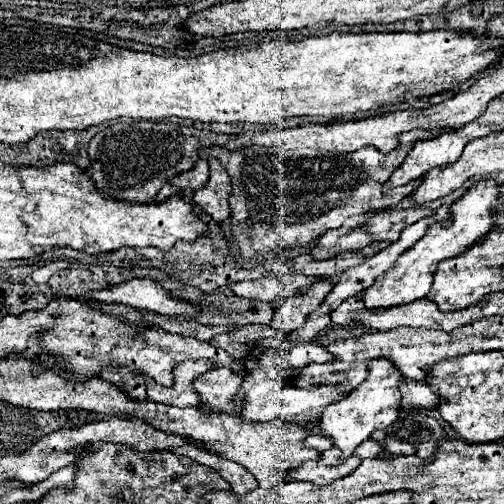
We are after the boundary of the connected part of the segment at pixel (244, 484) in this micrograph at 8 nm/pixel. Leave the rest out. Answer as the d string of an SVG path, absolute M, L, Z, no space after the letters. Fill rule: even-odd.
M182 445L182 447L172 449L172 451L190 457L196 463L202 463L202 465L212 467L216 473L222 475L224 481L230 483L234 495L246 495L248 491L254 491L258 487L258 481L254 479L254 475L244 465L240 465L240 463L234 463L230 459L224 459L224 457L220 457L216 453L208 453L204 449L194 447L194 445Z

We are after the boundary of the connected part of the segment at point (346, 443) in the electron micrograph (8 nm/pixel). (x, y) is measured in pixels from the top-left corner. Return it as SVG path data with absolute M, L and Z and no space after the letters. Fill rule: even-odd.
M372 359L368 367L368 377L360 383L360 387L352 389L340 403L328 405L322 413L320 429L334 441L334 447L342 449L344 459L350 457L354 449L362 441L366 441L374 429L384 429L394 423L400 411L400 371L396 371L396 367L392 367L392 363L388 363L386 359Z

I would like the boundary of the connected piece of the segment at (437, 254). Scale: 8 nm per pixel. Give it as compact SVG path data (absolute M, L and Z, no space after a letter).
M490 179L472 185L460 199L452 203L450 207L452 223L448 227L442 225L430 227L424 233L424 237L418 239L418 243L414 243L408 251L404 251L404 255L400 255L400 259L396 259L396 267L392 267L392 271L380 275L380 279L376 279L376 283L368 287L368 291L364 291L362 299L366 307L368 309L398 307L404 303L412 303L420 297L426 297L432 287L432 275L438 263L464 253L470 245L478 243L480 239L486 239L486 235L494 229L496 225L494 215L498 211L498 205L500 205L500 183Z

